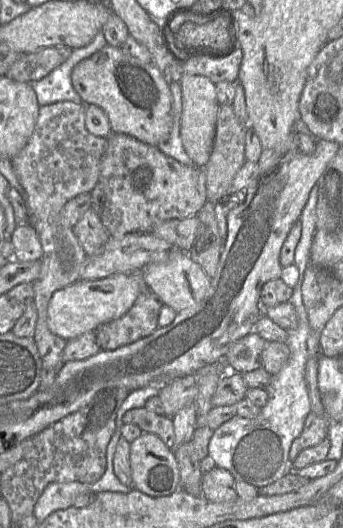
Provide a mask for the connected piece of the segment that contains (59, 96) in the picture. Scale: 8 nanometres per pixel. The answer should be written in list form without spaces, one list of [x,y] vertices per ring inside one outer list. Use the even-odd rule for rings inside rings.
[[[103,31],[96,34],[85,47],[73,49],[70,57],[52,70],[44,78],[30,83],[37,96],[39,106],[60,101],[83,103],[71,82],[71,73],[75,65],[90,57],[107,45]]]

